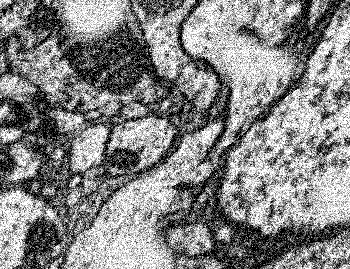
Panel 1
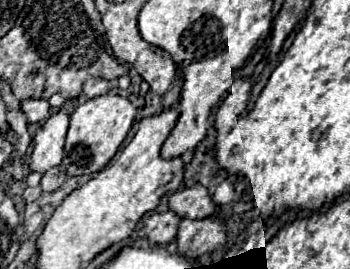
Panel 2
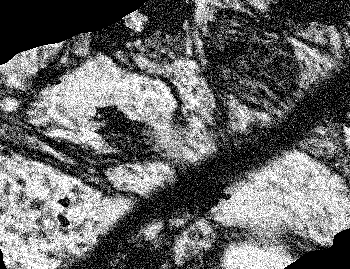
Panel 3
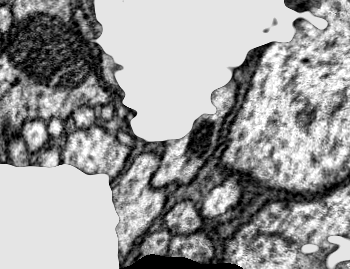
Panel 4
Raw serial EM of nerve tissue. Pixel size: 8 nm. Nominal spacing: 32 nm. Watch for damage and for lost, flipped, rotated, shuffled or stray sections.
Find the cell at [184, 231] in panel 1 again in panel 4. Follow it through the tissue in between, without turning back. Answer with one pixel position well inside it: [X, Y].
[182, 219]

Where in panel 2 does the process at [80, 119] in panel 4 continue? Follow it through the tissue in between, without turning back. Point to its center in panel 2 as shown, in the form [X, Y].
[97, 128]

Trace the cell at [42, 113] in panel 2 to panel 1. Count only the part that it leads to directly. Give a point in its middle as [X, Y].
[66, 122]

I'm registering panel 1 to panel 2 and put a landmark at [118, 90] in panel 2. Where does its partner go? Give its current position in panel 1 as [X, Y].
[158, 113]

